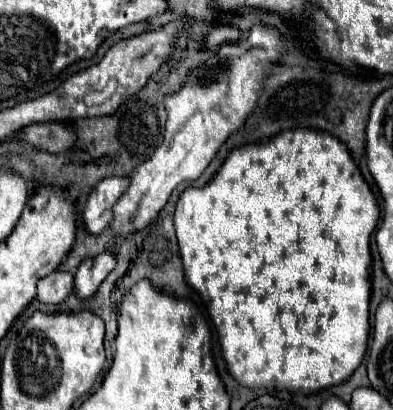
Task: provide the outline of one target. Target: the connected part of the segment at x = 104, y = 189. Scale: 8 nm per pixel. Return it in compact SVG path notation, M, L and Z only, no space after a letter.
M107 177L93 187L83 207L87 233L99 235L107 227L111 221L111 207L117 203L119 195L123 195L123 189L127 189L127 177Z

